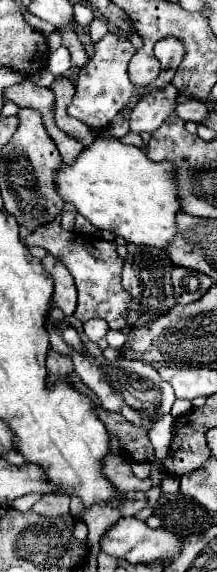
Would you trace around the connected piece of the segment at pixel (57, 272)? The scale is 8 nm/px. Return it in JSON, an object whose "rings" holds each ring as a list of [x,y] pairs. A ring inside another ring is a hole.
{"rings":[[[47,254],[43,258],[43,266],[55,280],[53,306],[61,308],[65,314],[73,314],[75,306],[77,306],[77,288],[75,288],[71,272],[67,270],[65,264],[59,264],[59,260],[51,254]]]}

